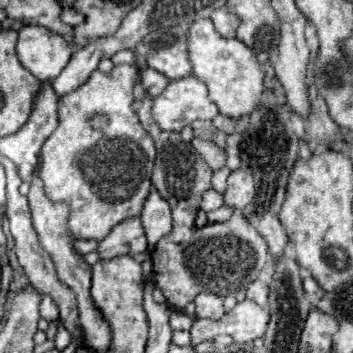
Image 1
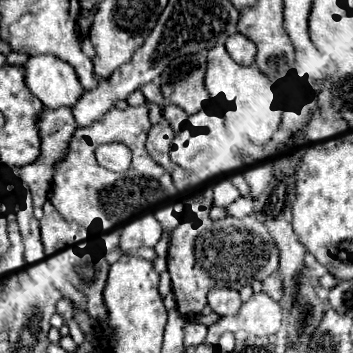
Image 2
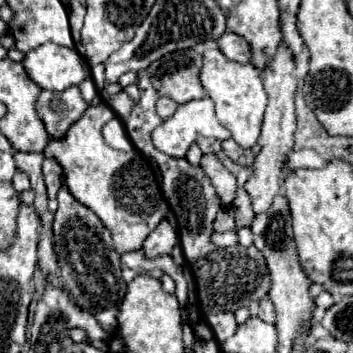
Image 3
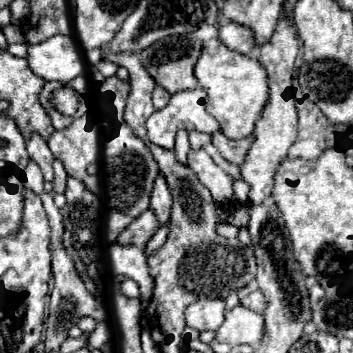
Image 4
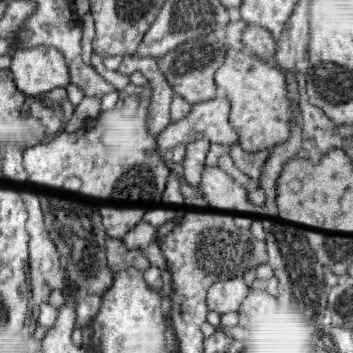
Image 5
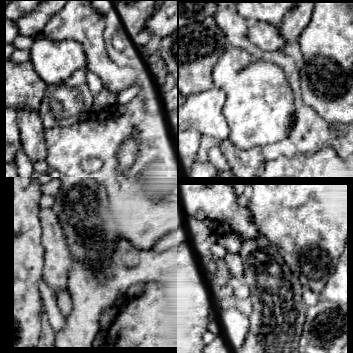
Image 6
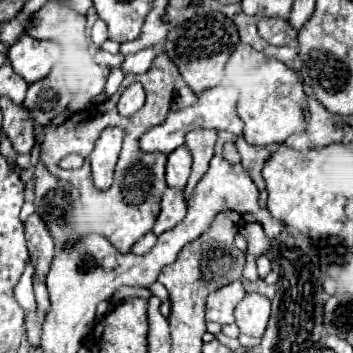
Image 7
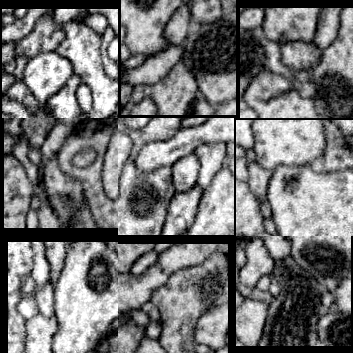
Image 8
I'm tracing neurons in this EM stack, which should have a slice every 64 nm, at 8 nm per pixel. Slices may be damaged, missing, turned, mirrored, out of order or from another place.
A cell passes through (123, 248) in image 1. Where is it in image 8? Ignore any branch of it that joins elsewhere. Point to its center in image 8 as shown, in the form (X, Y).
(181, 212)

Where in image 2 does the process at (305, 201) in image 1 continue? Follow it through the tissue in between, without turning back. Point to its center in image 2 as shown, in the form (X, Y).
(332, 190)

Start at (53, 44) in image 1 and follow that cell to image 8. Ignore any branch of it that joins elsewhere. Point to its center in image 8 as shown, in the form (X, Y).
(46, 74)

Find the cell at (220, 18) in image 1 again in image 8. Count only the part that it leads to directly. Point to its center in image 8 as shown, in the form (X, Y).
(298, 56)

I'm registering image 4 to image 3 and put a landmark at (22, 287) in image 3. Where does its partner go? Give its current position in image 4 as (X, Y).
(37, 279)

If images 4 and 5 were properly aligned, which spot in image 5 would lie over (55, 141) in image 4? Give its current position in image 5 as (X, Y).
(32, 163)

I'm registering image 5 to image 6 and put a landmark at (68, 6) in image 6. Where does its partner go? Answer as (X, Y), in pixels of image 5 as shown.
(45, 13)

